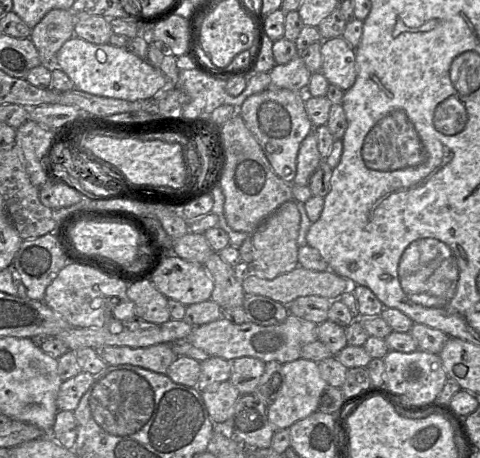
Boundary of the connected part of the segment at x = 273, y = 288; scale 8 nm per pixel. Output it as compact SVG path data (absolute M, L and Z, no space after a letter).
M298 266L273 279L250 274L241 285L245 294L266 296L289 305L295 299L309 295L325 297L331 301L339 299L351 289L351 282L331 270L314 271Z

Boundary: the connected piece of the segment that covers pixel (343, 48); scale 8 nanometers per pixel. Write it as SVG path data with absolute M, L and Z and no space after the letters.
M335 37L321 42L321 54L321 72L328 82L343 91L350 89L357 78L355 48L343 37Z

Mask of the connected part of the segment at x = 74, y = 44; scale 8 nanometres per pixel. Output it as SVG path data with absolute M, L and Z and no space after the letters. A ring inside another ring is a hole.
M71 37L59 49L54 64L72 80L74 88L92 95L136 101L151 99L168 86L168 80L146 59L141 59L126 47L95 44Z

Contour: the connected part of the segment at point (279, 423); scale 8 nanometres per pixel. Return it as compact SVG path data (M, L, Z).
M299 358L282 364L283 381L274 400L267 406L267 415L270 423L276 430L289 428L292 424L318 410L320 398L328 383L323 379L318 363Z

